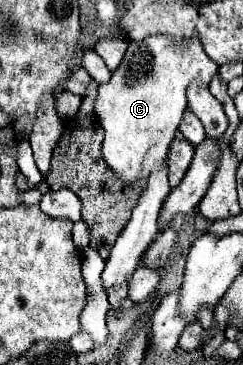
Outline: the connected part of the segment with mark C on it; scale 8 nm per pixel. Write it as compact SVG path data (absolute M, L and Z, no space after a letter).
M150 35L142 41L130 41L128 51L120 63L120 67L112 73L112 79L98 87L96 99L96 115L100 125L104 127L104 143L102 157L110 165L110 169L122 177L122 181L130 185L144 187L150 171L160 163L160 159L168 153L170 143L174 141L178 123L182 113L186 111L186 87L192 81L208 83L212 75L218 71L218 65L204 53L204 47L198 37L192 37L184 49L178 49L176 43L166 35Z

